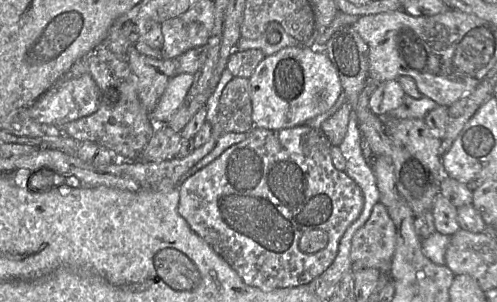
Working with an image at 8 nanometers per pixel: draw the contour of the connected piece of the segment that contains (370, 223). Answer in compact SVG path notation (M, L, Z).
M379 201L373 206L367 222L353 235L351 270L376 268L384 272L389 268L395 248L395 224L388 209Z

